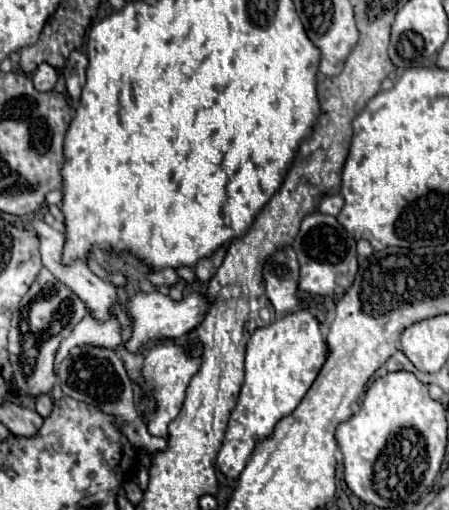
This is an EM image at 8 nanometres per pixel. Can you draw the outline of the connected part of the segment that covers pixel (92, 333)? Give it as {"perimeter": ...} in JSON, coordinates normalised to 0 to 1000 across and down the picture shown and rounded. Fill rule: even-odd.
{"perimeter":[[[194,604],[194,624],[185,624],[185,631],[176,631],[163,647],[163,655],[154,663],[145,663],[136,671],[136,682],[127,690],[127,710],[122,710],[122,725],[131,722],[131,710],[154,694],[154,686],[163,678],[229,678],[229,682],[247,682],[256,686],[269,675],[269,655],[265,655],[265,639],[256,631],[256,624],[247,620],[238,631],[220,635],[203,610]]]}

